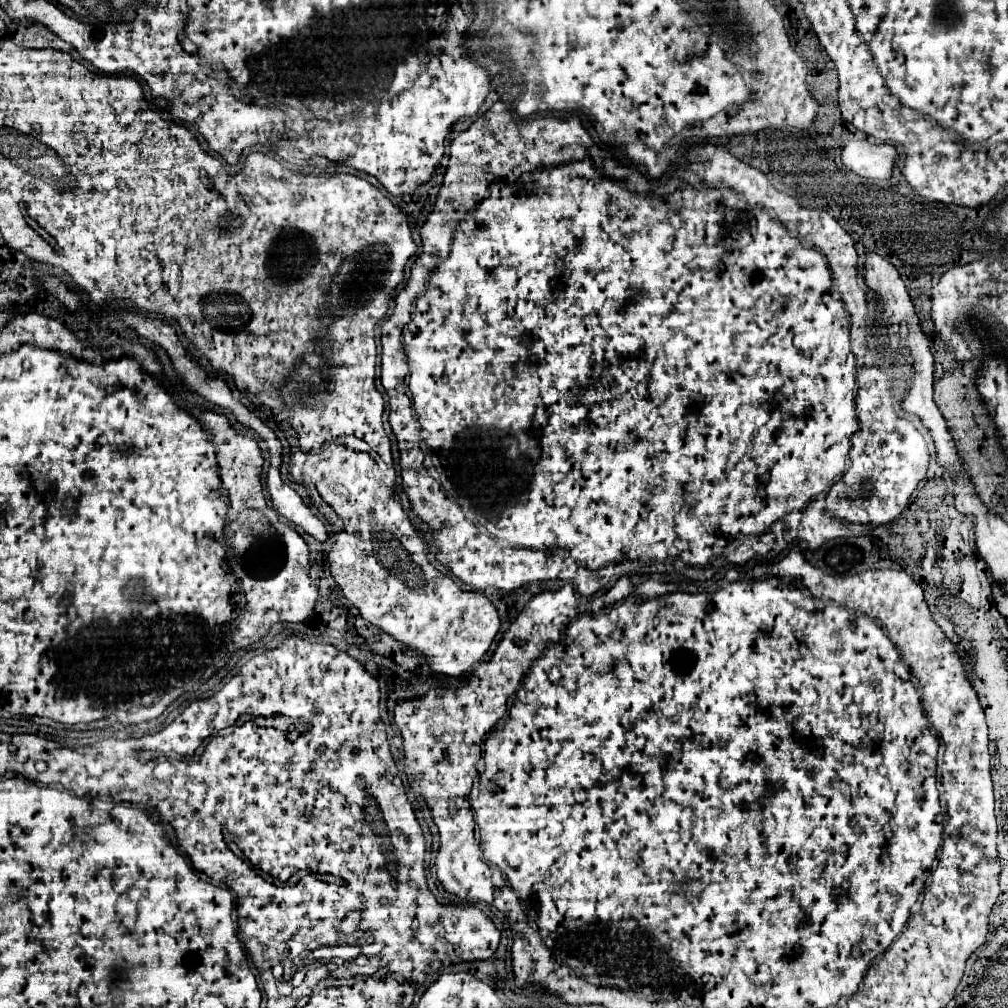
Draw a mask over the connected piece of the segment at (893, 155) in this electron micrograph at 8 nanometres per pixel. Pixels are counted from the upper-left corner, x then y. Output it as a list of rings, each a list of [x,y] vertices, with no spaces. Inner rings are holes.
[[[857,139],[843,147],[843,163],[859,177],[867,179],[889,179],[899,153],[893,145],[873,145],[869,141]]]

